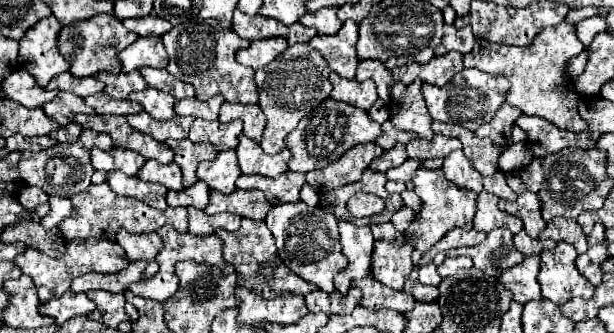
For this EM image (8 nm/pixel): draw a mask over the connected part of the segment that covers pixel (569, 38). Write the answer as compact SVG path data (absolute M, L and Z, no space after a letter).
M562 22L558 26L544 28L536 38L534 44L520 48L520 46L506 46L506 44L492 44L488 40L478 38L472 52L464 54L466 68L478 68L488 74L498 74L510 80L510 92L506 102L510 106L518 106L524 114L540 116L552 124L558 124L562 130L582 132L586 122L578 116L578 92L572 86L574 82L566 76L566 64L570 58L578 56L584 50L580 40L574 34L574 26Z

